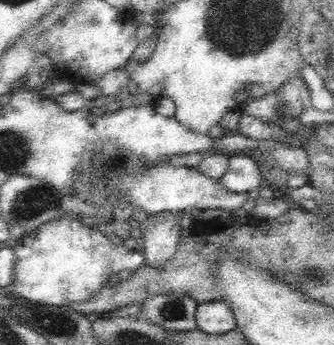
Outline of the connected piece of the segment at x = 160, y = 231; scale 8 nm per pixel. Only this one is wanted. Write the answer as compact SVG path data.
M181 211L145 215L147 221L141 221L140 231L145 245L141 252L147 265L159 267L173 257L182 230L181 215Z

